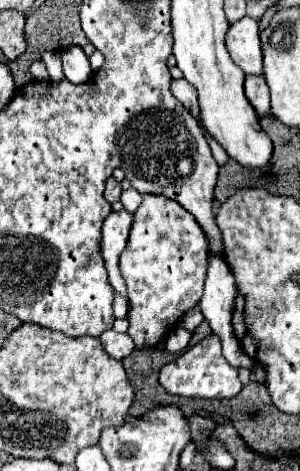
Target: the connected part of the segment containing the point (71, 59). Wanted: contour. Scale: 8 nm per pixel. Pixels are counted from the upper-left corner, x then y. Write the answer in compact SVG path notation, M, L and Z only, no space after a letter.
M69 46L61 52L61 60L63 60L63 72L67 74L67 80L73 84L83 84L91 78L93 70L89 66L87 56L83 54L83 50L79 46Z

